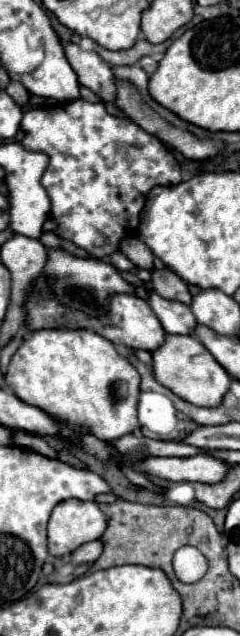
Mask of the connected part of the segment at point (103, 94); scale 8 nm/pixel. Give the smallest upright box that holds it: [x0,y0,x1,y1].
[64,42,116,102]

